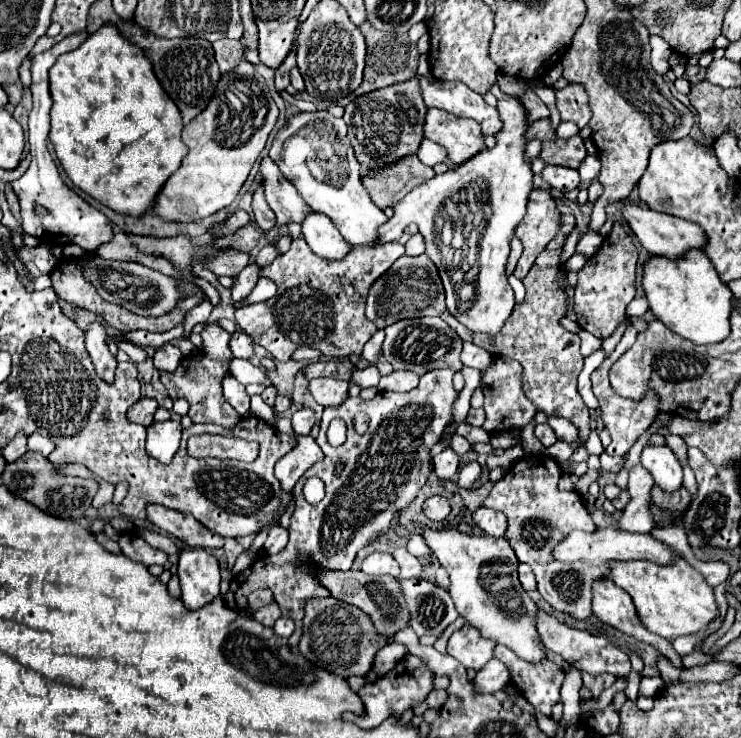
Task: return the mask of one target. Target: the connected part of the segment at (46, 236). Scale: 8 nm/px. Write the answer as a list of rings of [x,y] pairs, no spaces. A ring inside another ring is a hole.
[[[77,33],[73,37],[67,37],[63,41],[59,41],[57,45],[53,45],[51,49],[39,53],[33,57],[31,63],[31,93],[33,93],[33,111],[29,113],[29,145],[31,145],[31,163],[29,169],[25,171],[25,175],[17,181],[13,181],[13,191],[19,197],[19,205],[21,205],[21,229],[31,235],[29,231],[35,233],[37,239],[43,241],[55,241],[55,243],[77,243],[79,247],[93,251],[97,245],[109,241],[113,237],[113,231],[109,227],[109,219],[97,211],[93,205],[85,203],[79,195],[75,195],[59,177],[57,165],[51,159],[49,151],[47,151],[47,133],[49,133],[49,109],[51,109],[51,95],[49,95],[49,75],[47,71],[53,67],[55,59],[61,53],[73,51],[77,49],[83,41],[85,41],[85,33]],[[39,203],[43,205],[49,213],[45,217],[37,217],[33,213],[33,205]],[[59,237],[59,239],[57,239]]]

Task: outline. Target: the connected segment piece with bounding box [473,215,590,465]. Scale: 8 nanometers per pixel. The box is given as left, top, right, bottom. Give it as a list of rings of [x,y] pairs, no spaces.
[[[563,215],[559,235],[535,259],[531,271],[523,279],[523,285],[527,289],[525,301],[521,305],[515,305],[503,329],[495,337],[485,333],[473,335],[475,345],[487,351],[493,351],[495,355],[517,359],[523,365],[523,391],[527,399],[537,407],[537,411],[543,411],[548,418],[565,417],[575,427],[579,427],[582,443],[569,459],[571,465],[585,462],[590,456],[584,447],[589,435],[589,409],[577,391],[577,377],[583,369],[583,355],[579,353],[579,335],[569,333],[559,325],[559,317],[565,315],[567,297],[565,297],[565,291],[561,291],[555,285],[555,275],[559,271],[559,253],[565,243],[565,237],[571,233],[573,227],[575,227],[575,217]]]

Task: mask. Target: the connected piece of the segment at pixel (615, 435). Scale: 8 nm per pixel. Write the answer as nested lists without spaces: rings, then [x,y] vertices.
[[[603,361],[603,363],[599,365],[599,369],[593,371],[591,381],[593,381],[593,393],[595,393],[595,397],[599,399],[599,407],[601,407],[601,411],[603,411],[605,427],[609,429],[611,439],[613,439],[605,451],[607,451],[609,455],[613,455],[613,457],[615,457],[615,455],[621,457],[621,455],[625,455],[625,453],[631,449],[631,445],[633,445],[633,443],[649,429],[649,425],[655,421],[657,411],[659,411],[659,395],[647,391],[647,397],[643,397],[643,401],[631,401],[631,399],[619,397],[619,395],[611,389],[611,385],[609,385],[609,377],[607,377],[609,365],[611,365],[611,361]]]

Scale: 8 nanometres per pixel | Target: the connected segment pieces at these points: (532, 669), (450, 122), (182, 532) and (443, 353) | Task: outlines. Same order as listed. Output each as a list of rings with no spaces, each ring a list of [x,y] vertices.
[[[497,645],[495,657],[503,661],[511,673],[517,691],[543,715],[551,715],[551,707],[559,703],[559,689],[565,673],[553,661],[527,663],[521,661],[511,649]]]
[[[427,109],[423,135],[441,145],[455,165],[465,163],[485,147],[477,121],[453,117],[441,109]]]
[[[147,505],[147,519],[167,531],[169,535],[181,539],[189,547],[203,547],[203,549],[219,549],[223,547],[223,537],[217,533],[207,531],[201,523],[195,521],[195,517],[167,509],[163,505]]]
[[[441,317],[405,319],[393,325],[387,325],[383,353],[385,353],[385,359],[393,365],[393,369],[407,369],[417,375],[425,375],[431,369],[445,369],[445,367],[453,371],[461,371],[463,367],[459,359],[461,339]]]

